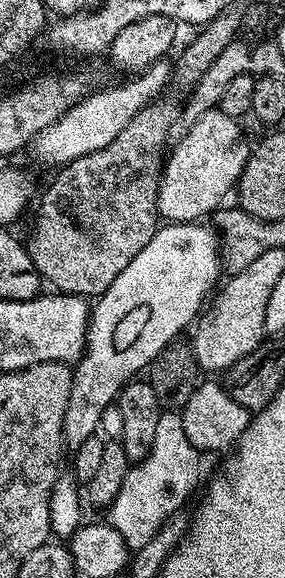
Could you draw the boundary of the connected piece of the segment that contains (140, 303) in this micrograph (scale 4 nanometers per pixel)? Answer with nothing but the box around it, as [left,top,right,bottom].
[64,223,223,450]

